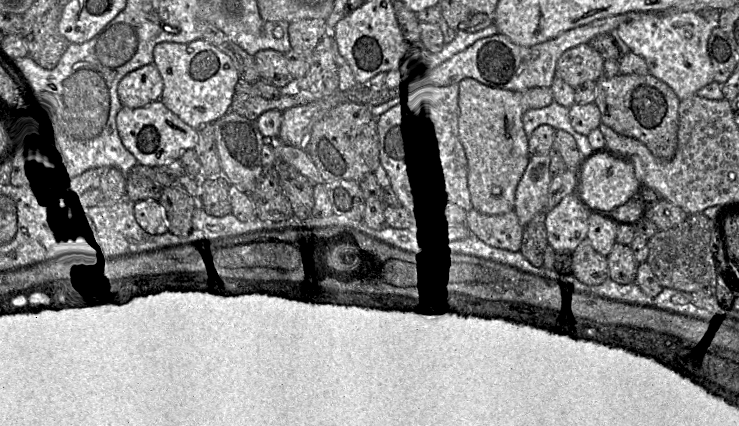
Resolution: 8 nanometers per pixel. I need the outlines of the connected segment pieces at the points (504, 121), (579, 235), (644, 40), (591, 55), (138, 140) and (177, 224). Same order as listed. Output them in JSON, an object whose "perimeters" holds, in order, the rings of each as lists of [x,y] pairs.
{"perimeters":[[[[465,78],[459,83],[459,139],[464,147],[468,161],[468,187],[473,208],[485,215],[501,215],[514,210],[515,192],[530,160],[528,151],[528,137],[525,134],[522,122],[523,114],[529,109],[540,109],[554,102],[553,93],[550,88],[531,88],[525,91],[510,91],[486,86],[473,78]]],[[[573,193],[546,213],[548,245],[556,252],[572,252],[587,238],[589,212]]],[[[697,12],[641,13],[620,24],[616,32],[630,52],[646,61],[649,74],[666,83],[683,100],[714,82],[707,51],[708,39],[714,28],[714,24]]],[[[589,44],[566,50],[556,64],[556,75],[573,89],[603,76],[605,59]]],[[[161,101],[138,109],[122,107],[117,114],[116,125],[124,147],[136,158],[138,164],[148,167],[159,167],[178,160],[184,151],[194,150],[198,142],[198,130],[183,122]]],[[[163,188],[158,202],[166,216],[167,232],[176,236],[187,235],[192,227],[193,213],[198,206],[197,200],[178,189]]]]}

